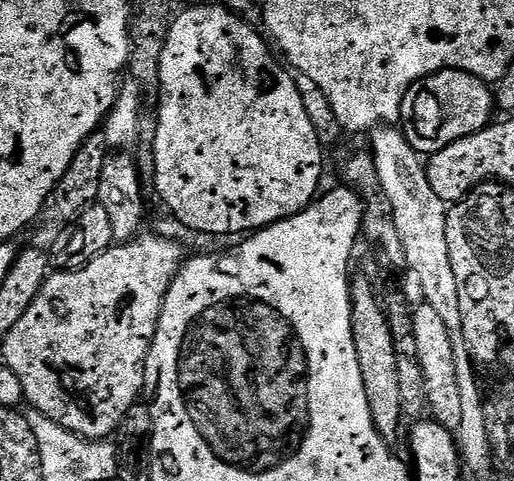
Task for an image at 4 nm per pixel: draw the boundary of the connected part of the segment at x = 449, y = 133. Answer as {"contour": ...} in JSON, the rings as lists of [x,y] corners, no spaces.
{"contour":[[[438,70],[437,73],[413,83],[405,92],[405,100],[401,104],[401,129],[414,150],[418,150],[420,155],[430,156],[449,148],[449,144],[465,136],[473,136],[492,125],[491,113],[496,113],[496,110],[497,98],[488,83],[463,70]]]}

